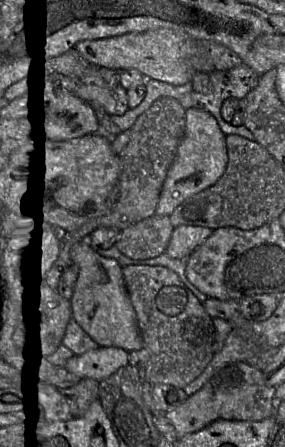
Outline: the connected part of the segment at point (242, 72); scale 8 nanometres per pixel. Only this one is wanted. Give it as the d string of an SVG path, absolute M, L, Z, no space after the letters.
M244 64L228 70L213 70L209 73L209 86L205 92L191 91L177 100L185 111L189 108L202 108L209 112L226 136L236 134L255 141L252 132L244 125L233 126L224 121L221 106L230 97L244 99L256 87L259 78L260 75Z

